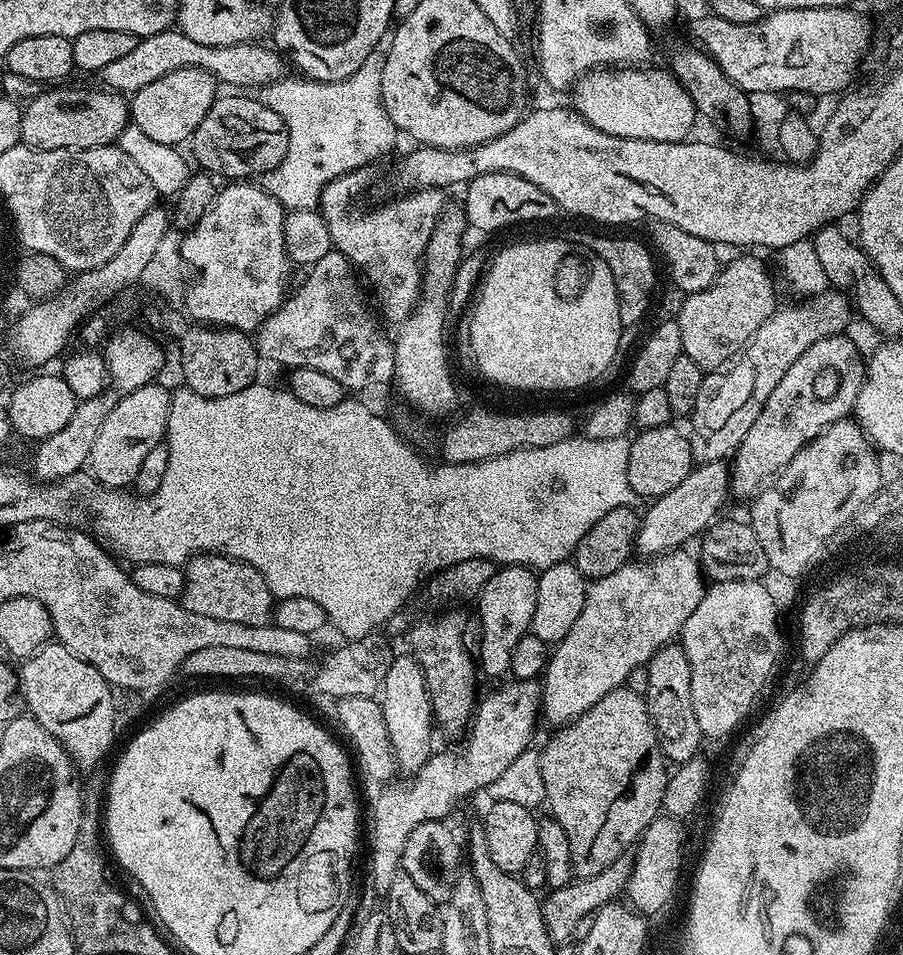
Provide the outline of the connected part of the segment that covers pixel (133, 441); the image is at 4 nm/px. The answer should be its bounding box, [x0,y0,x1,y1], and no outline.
[87,382,172,490]

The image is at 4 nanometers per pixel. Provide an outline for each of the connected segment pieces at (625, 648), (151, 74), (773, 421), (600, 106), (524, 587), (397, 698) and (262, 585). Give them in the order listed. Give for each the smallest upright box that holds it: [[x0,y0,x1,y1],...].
[[542,550,706,726],[94,26,285,94],[730,334,865,498],[571,66,698,142],[478,566,538,676],[379,655,434,774],[182,554,274,626]]

